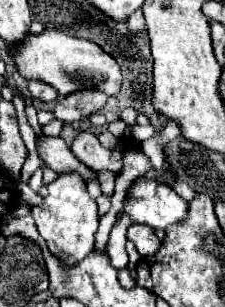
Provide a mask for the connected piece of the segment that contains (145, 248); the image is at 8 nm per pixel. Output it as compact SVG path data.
M141 229L141 237L137 239L137 243L141 243L141 245L137 245L139 255L147 257L147 255L155 255L161 241L157 239L157 235L151 229Z

